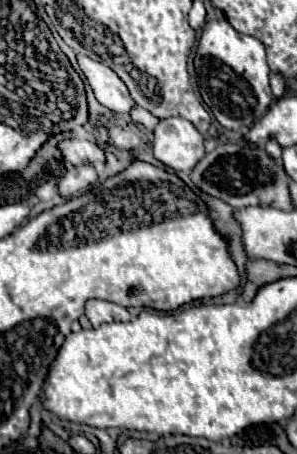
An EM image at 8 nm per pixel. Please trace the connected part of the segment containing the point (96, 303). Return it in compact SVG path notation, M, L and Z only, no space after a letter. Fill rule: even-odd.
M88 300L84 314L94 328L98 328L104 322L128 322L130 320L130 312L124 306L108 302L108 300Z

